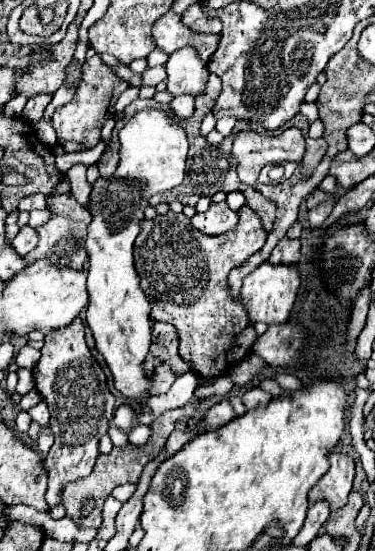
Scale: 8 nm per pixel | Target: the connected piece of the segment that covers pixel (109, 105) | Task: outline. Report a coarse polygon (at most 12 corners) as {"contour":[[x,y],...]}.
{"contour":[[95,54],[53,128],[67,152],[99,144],[127,84]]}

